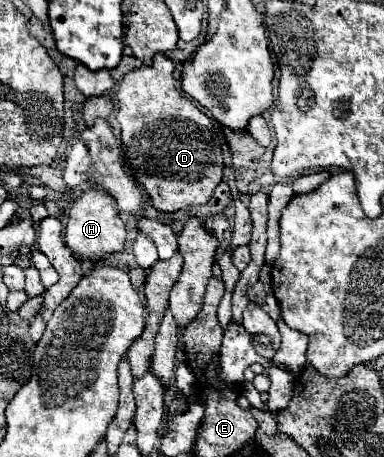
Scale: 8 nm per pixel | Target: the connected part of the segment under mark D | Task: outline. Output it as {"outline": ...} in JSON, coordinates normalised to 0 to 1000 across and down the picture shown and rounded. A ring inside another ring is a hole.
{"outline":[[[406,118],[391,144],[370,144],[323,166],[307,188],[307,267],[318,276],[318,324],[323,350],[349,394],[380,416],[391,446],[411,464],[458,464],[469,455],[536,446],[557,411],[578,398],[578,276],[521,245],[484,210],[453,188],[453,136],[427,118]]]}

